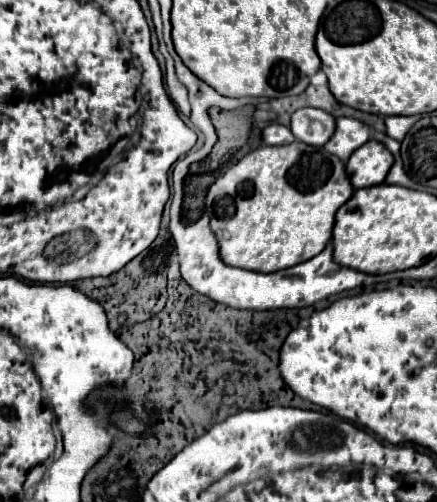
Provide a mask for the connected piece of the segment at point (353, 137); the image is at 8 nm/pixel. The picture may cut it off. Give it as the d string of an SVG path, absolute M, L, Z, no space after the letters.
M338 118L336 132L326 142L324 148L330 154L338 156L342 162L346 162L350 158L350 154L368 140L370 140L370 126L366 126L364 122L354 120L354 118Z

